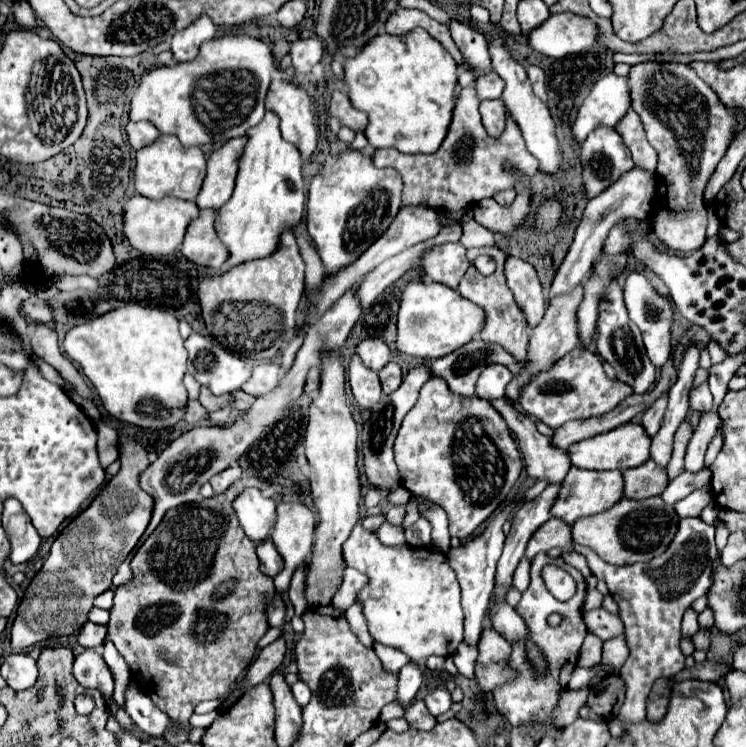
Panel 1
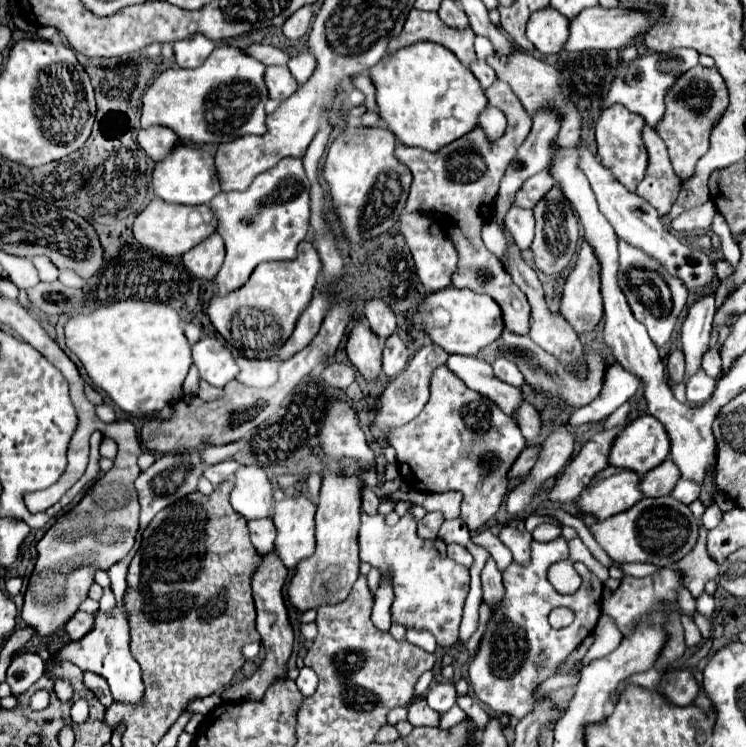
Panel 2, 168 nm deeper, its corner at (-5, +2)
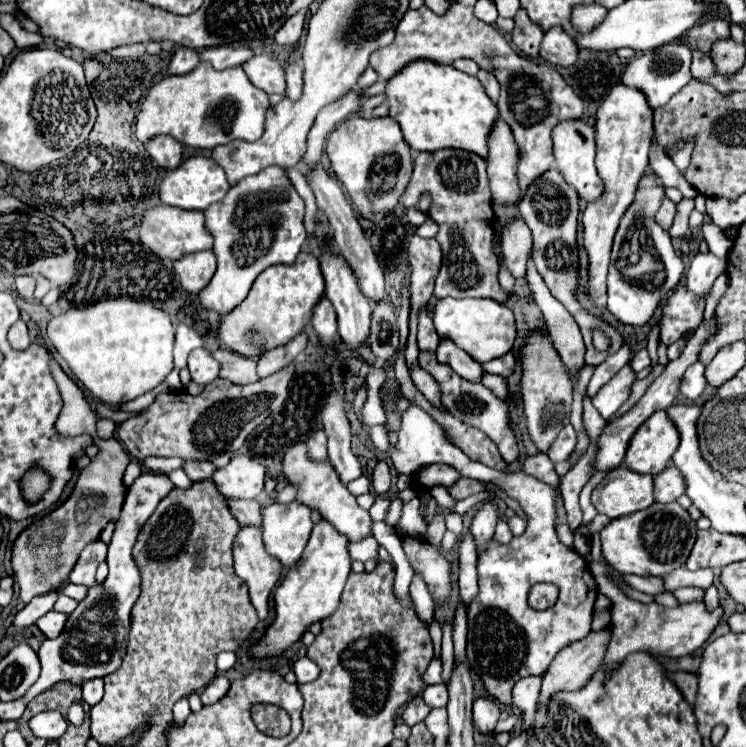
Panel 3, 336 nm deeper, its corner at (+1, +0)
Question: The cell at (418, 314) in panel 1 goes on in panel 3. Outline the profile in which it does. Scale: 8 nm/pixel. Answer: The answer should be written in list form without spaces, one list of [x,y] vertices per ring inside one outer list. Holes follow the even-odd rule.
[[[442,298],[434,308],[434,326],[438,334],[450,338],[458,348],[468,352],[480,364],[500,358],[512,350],[516,340],[516,322],[512,310],[488,298]]]

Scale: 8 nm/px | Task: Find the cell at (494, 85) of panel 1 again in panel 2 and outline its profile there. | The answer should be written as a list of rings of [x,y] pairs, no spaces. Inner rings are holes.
[[[484,60],[472,62],[470,70],[472,70],[472,74],[478,78],[478,82],[480,82],[480,86],[482,86],[484,90],[488,90],[488,88],[496,82],[496,72],[494,72]]]

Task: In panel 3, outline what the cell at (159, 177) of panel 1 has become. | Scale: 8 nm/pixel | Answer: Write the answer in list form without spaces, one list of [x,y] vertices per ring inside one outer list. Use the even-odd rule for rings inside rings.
[[[192,156],[184,160],[176,170],[168,170],[160,184],[160,200],[168,206],[184,208],[184,210],[206,210],[210,204],[222,200],[230,184],[224,176],[224,170],[212,160],[204,156]]]

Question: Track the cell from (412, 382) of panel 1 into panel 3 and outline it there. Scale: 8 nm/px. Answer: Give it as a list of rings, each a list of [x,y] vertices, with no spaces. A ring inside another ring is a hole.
[[[422,306],[418,312],[418,348],[436,350],[438,342],[440,342],[440,336],[438,336],[438,332],[434,332],[434,324],[432,324],[428,306]]]

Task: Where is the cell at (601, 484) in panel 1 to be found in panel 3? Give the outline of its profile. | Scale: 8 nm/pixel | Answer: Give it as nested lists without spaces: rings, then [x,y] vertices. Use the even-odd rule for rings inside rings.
[[[618,466],[606,478],[596,510],[608,518],[620,518],[654,504],[654,478]]]

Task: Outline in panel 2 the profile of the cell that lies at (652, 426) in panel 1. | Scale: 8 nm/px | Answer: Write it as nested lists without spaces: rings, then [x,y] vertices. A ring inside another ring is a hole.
[[[674,350],[674,352],[670,352],[666,368],[668,368],[666,372],[668,372],[668,380],[670,380],[670,384],[678,384],[678,382],[682,382],[682,378],[684,378],[684,354],[682,354],[682,350]]]

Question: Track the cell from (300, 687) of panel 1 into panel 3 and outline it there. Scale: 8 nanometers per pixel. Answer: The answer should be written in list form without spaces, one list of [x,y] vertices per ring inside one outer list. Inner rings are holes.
[[[304,656],[294,662],[294,674],[298,676],[298,684],[306,684],[306,682],[314,682],[320,676],[320,668],[314,660]]]

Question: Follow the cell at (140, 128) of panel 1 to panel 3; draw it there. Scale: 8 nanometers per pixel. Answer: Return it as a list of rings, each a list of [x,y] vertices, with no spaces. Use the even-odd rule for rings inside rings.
[[[156,136],[144,146],[152,160],[164,170],[174,170],[182,162],[182,144],[172,136]]]

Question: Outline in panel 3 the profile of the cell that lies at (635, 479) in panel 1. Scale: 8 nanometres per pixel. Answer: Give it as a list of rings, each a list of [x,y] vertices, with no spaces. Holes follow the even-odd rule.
[[[670,464],[664,472],[654,476],[654,498],[656,502],[676,502],[686,492],[686,482],[674,464]]]

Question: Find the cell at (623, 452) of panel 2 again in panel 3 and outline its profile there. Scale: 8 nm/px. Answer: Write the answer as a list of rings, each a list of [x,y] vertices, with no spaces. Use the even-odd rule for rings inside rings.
[[[666,410],[654,412],[634,434],[624,464],[640,474],[660,474],[678,450],[680,436]]]

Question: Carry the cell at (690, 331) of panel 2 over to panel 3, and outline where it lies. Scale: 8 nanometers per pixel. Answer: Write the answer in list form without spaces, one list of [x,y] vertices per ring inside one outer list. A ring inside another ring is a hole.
[[[698,252],[694,258],[692,258],[692,264],[686,272],[686,284],[692,292],[696,292],[698,296],[704,296],[710,292],[714,280],[724,274],[724,268],[726,268],[726,262],[716,258],[712,252]]]

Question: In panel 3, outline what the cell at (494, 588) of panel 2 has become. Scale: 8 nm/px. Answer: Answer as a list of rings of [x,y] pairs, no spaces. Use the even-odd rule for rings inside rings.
[[[486,502],[476,514],[474,514],[474,520],[472,520],[472,534],[474,534],[474,540],[476,540],[476,548],[484,548],[488,544],[488,540],[492,540],[492,534],[494,534],[494,528],[500,520],[500,512],[498,512],[498,506],[492,504],[492,502]]]

